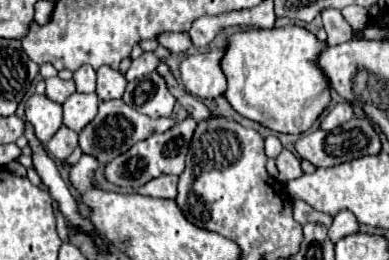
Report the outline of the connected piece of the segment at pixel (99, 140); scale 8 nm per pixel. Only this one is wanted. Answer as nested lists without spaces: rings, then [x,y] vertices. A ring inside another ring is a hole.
[[[113,99],[113,101],[101,101],[99,103],[99,113],[97,117],[79,133],[79,147],[83,153],[95,157],[101,165],[107,165],[109,161],[113,161],[117,155],[129,151],[137,141],[147,139],[151,133],[163,133],[167,129],[171,129],[177,121],[173,121],[171,117],[159,117],[159,119],[151,119],[147,115],[141,115],[139,111],[131,109],[129,105],[125,105],[121,99]]]

